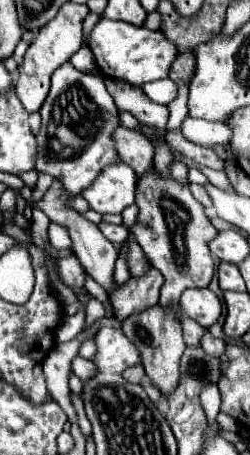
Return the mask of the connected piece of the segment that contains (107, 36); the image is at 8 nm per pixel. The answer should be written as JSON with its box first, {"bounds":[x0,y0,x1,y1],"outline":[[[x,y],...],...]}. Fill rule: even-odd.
{"bounds":[87,17,177,85],"outline":[[[105,17],[99,19],[99,23],[91,29],[87,45],[93,51],[95,63],[105,77],[121,79],[131,85],[143,85],[149,81],[165,79],[177,55],[177,49],[173,49],[173,45],[165,41],[163,33],[149,31],[145,27],[135,27],[125,21],[111,21]]]}

